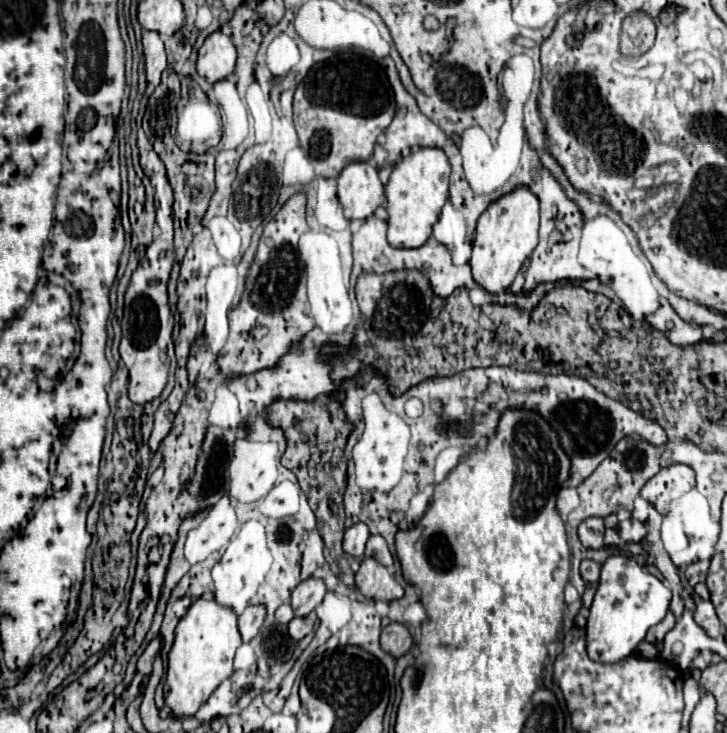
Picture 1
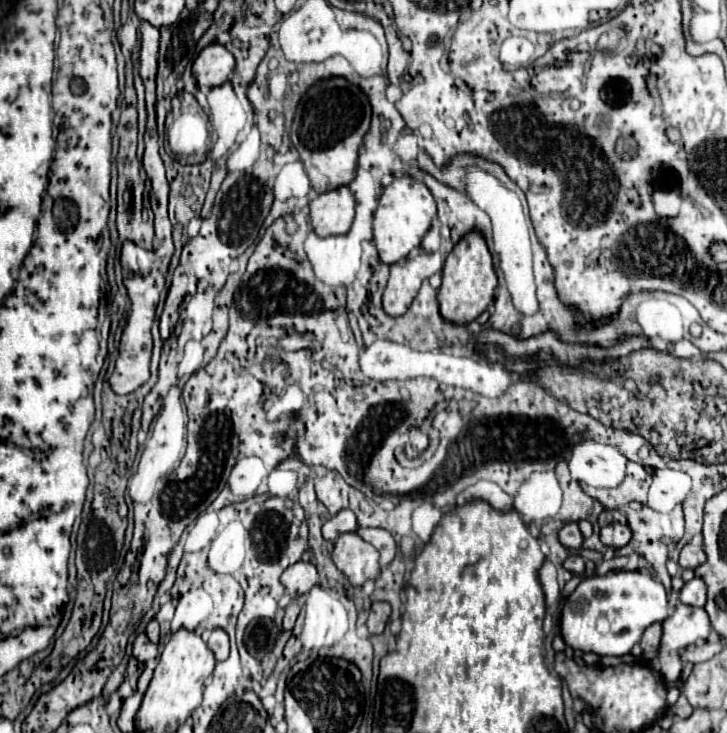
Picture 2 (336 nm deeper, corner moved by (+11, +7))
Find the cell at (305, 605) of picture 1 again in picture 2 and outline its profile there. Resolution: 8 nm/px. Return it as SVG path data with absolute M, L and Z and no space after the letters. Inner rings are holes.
M295 562L281 576L281 584L285 586L285 592L291 598L299 598L307 594L317 584L317 580L319 580L317 570L309 562Z

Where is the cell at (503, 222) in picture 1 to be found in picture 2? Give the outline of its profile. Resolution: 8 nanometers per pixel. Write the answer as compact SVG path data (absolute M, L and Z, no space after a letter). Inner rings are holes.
M479 230L467 232L451 250L443 266L443 284L439 288L439 310L445 320L455 324L473 322L493 300L497 288L497 272L493 268L493 256Z

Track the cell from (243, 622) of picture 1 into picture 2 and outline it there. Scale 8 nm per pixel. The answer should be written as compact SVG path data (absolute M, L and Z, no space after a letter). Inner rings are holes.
M215 628L209 638L209 648L215 652L217 660L225 660L229 656L229 636L223 628Z

